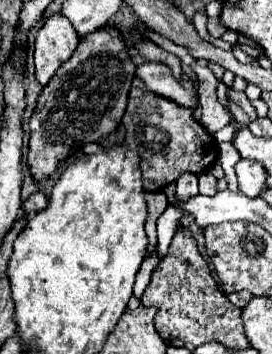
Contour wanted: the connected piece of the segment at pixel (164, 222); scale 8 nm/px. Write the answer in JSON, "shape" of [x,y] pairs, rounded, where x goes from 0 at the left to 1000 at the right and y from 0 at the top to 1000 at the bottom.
{"shape":[[[621,579],[592,613],[577,619],[577,664],[585,664],[585,720],[614,720],[614,703],[621,703],[621,686],[651,653],[651,630],[658,619],[680,607],[680,596],[658,596],[658,590],[636,590],[636,579]]]}

